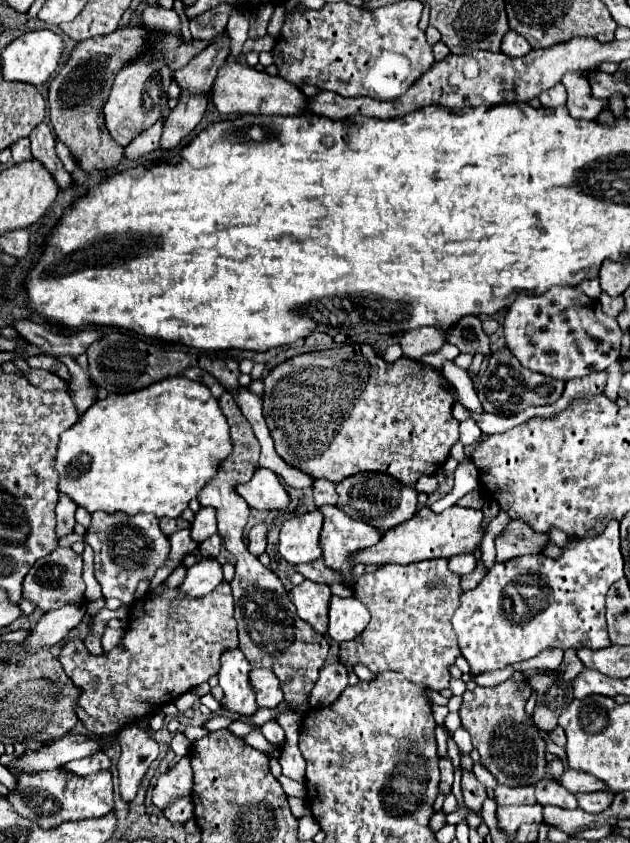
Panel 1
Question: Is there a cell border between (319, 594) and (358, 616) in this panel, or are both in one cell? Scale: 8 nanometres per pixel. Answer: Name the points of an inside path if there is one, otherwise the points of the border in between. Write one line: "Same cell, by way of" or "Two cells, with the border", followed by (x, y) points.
Two cells, with the border (326, 635), (326, 629), (328, 628), (328, 611), (330, 606), (330, 599), (332, 598), (332, 596)

